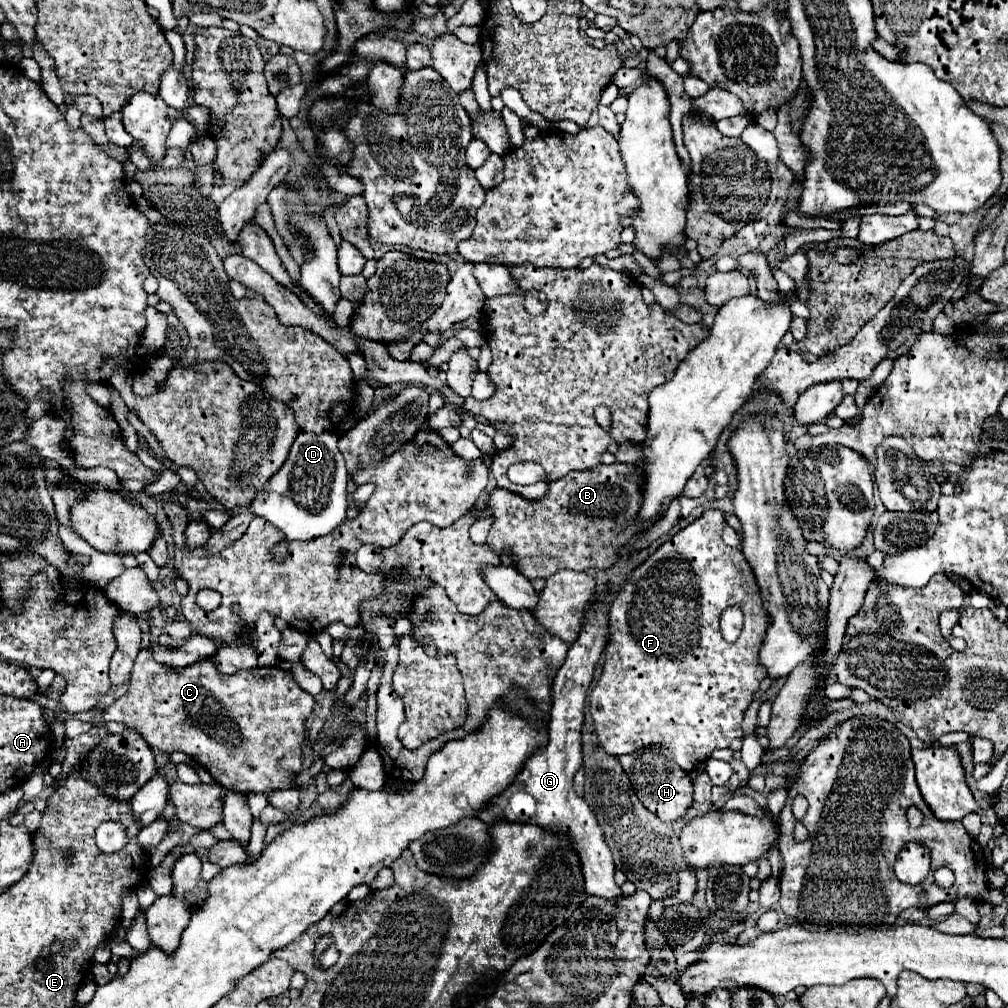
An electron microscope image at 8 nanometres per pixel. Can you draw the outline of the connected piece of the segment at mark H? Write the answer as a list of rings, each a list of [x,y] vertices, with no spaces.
[[[636,750],[632,754],[624,754],[618,758],[624,772],[630,778],[630,784],[638,796],[638,800],[652,812],[656,814],[662,822],[674,822],[686,814],[686,810],[692,806],[692,794],[694,794],[694,784],[688,772],[684,772],[674,760],[668,750],[658,752],[658,750]]]

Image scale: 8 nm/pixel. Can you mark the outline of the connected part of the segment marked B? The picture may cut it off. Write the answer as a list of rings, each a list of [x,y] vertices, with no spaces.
[[[640,464],[600,466],[594,470],[574,470],[548,488],[548,496],[538,502],[496,488],[490,496],[494,524],[486,544],[498,554],[508,546],[514,566],[528,578],[550,578],[558,570],[598,572],[608,570],[618,560],[618,550],[638,532],[632,520],[640,512]]]

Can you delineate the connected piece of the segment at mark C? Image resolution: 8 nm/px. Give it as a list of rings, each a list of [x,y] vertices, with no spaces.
[[[146,648],[134,662],[128,692],[110,708],[106,708],[100,714],[100,720],[114,720],[132,726],[152,748],[158,748],[164,754],[180,750],[204,766],[210,776],[226,790],[250,794],[298,788],[294,786],[294,776],[302,770],[302,742],[306,738],[304,722],[312,714],[312,708],[314,698],[308,692],[300,690],[300,686],[294,682],[292,672],[286,672],[282,668],[254,668],[224,676],[208,658],[202,658],[196,664],[176,670],[154,662],[152,650]]]

